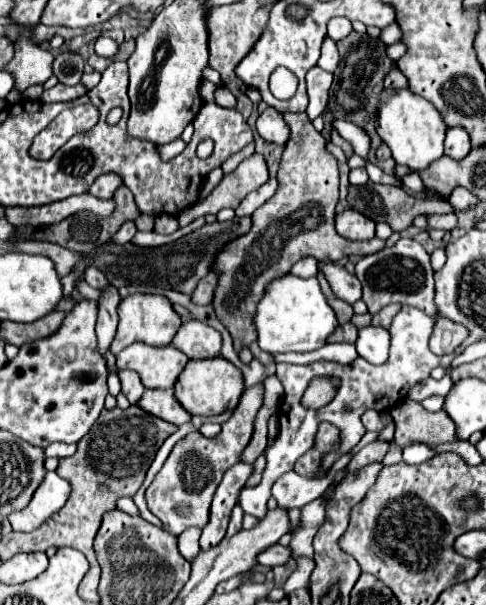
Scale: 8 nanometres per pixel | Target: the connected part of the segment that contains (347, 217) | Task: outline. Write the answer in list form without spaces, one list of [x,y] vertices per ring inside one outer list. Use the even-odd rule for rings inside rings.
[[[353,208],[335,216],[335,228],[347,240],[375,238],[375,222],[369,220],[367,216],[363,216],[361,212],[355,212]]]

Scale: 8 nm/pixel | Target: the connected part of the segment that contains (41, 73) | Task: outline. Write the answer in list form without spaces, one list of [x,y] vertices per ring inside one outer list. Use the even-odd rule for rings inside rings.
[[[25,36],[15,42],[15,58],[3,70],[9,70],[15,76],[15,88],[23,92],[31,84],[47,82],[47,78],[53,74],[53,61],[54,56],[49,50],[29,42]]]

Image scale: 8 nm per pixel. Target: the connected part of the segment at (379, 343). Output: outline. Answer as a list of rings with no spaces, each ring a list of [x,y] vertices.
[[[367,326],[359,330],[359,338],[355,342],[359,356],[369,360],[371,364],[383,364],[389,354],[389,330],[383,326]]]

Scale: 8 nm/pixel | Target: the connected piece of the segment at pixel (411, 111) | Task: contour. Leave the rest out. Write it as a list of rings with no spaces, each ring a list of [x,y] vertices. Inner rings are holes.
[[[397,90],[377,110],[377,132],[383,138],[383,142],[391,148],[393,160],[397,164],[403,164],[409,170],[419,172],[423,168],[429,168],[431,162],[443,156],[447,126],[443,124],[443,118],[431,102],[423,100],[411,90]]]

